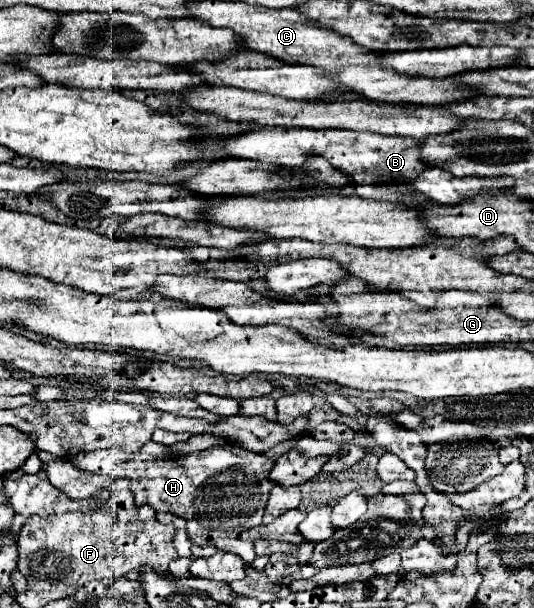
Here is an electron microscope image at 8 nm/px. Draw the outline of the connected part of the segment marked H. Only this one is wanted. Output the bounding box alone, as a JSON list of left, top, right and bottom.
[71,443,275,563]

